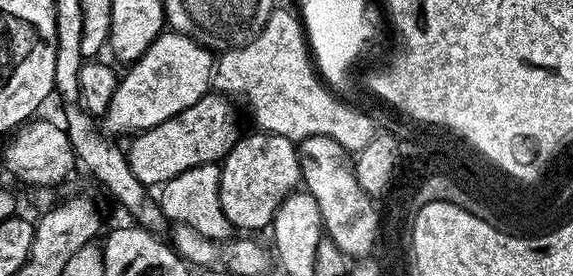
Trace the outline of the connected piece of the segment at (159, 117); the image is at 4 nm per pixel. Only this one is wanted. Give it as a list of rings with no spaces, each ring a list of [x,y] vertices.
[[[163,30],[149,49],[125,68],[126,75],[124,71],[106,114],[101,116],[101,130],[107,136],[119,137],[125,131],[141,133],[168,121],[168,117],[176,117],[176,113],[196,105],[200,97],[208,94],[215,62],[209,47],[203,47],[189,35]]]

